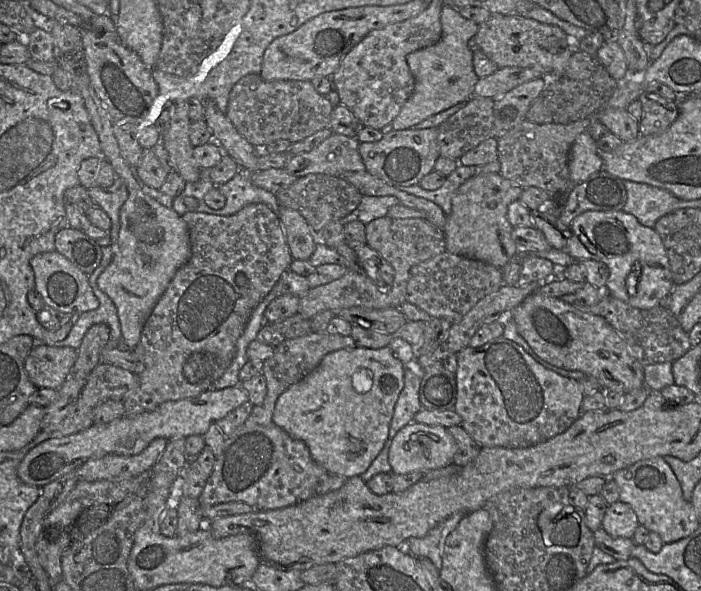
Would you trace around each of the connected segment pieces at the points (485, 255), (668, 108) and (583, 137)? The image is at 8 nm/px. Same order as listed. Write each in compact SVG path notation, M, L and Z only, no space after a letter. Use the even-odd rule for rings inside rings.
M480 173L466 180L452 199L452 208L444 227L446 252L480 260L503 268L517 256L517 247L512 239L513 226L507 219L508 206L519 200L523 188L505 179L499 173Z
M643 93L638 101L642 104L643 115L639 121L639 135L651 136L669 128L679 116L675 102L660 96Z
M588 132L579 134L573 142L568 157L570 184L576 185L587 180L592 174L603 169L598 155L596 141Z

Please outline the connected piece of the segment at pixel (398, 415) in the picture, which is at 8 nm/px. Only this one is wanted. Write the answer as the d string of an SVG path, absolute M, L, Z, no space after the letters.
M405 367L404 386L394 408L388 439L393 439L401 428L413 422L415 414L422 409L419 397L421 379Z

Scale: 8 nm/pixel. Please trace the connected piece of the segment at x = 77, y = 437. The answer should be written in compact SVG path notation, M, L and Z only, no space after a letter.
M240 385L224 389L209 389L199 396L162 403L153 411L135 416L123 416L106 424L93 424L86 430L68 436L51 438L32 448L20 461L18 477L26 484L43 487L61 476L75 471L92 458L107 454L135 455L154 439L203 436L207 429L229 412L248 401L248 393Z

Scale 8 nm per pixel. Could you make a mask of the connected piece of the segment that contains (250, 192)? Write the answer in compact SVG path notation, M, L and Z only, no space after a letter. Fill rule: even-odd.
M240 169L239 172L228 182L214 184L226 198L222 211L215 211L213 214L229 216L239 212L249 204L265 204L277 216L281 208L275 193L255 186L251 180L252 172Z

